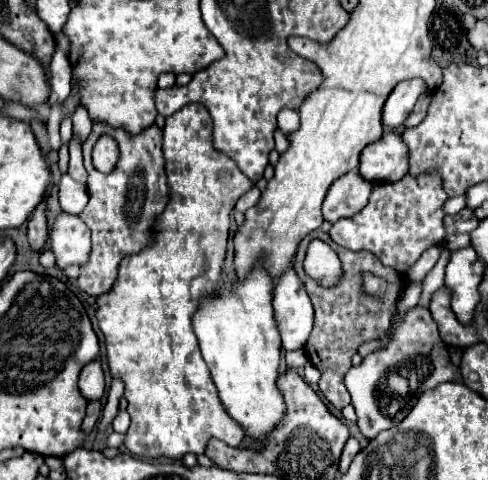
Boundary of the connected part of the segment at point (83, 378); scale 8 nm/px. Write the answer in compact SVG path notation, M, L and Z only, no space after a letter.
M98 360L86 364L86 368L80 372L78 390L88 402L102 398L102 394L104 394L104 372L102 372L102 366Z

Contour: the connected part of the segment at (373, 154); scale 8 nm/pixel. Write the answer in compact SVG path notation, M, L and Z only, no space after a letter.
M384 132L376 144L368 144L360 154L360 174L370 182L396 182L408 172L408 146L396 132Z

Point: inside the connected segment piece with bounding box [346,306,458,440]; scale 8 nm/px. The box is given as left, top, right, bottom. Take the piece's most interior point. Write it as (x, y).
(416, 346)

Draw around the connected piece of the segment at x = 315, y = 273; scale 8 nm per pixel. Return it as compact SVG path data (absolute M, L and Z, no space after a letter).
M312 240L306 252L304 260L304 270L308 276L318 280L322 286L338 284L340 280L340 260L336 252L324 244L322 240Z

